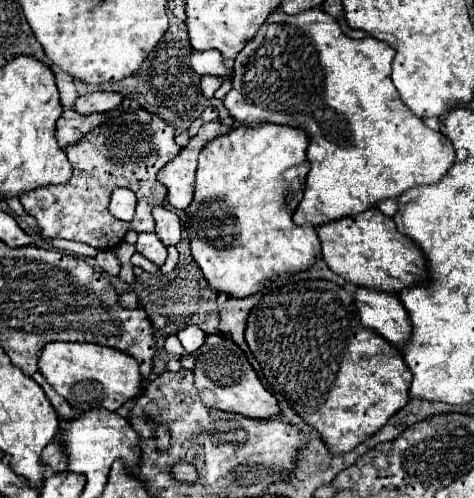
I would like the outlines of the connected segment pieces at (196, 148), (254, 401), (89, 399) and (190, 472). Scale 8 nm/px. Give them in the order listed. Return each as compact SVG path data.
M210 121L204 123L200 127L200 131L188 141L186 147L180 149L180 153L176 155L176 159L172 159L170 163L166 163L160 171L158 171L158 181L166 185L168 189L168 201L172 207L176 209L186 209L192 203L192 195L194 195L194 173L196 173L196 159L198 153L202 151L202 147L228 133L230 127L220 123L220 121Z
M224 333L206 335L204 345L198 349L198 357L194 365L194 387L202 403L212 409L232 411L252 419L268 419L280 413L276 397L262 387L244 351L232 341L230 335Z
M52 341L44 345L40 351L38 371L54 387L54 391L62 395L78 411L88 411L96 407L116 411L142 389L136 359L128 353L116 351L112 347L102 347L96 343Z
M184 461L176 463L176 465L172 467L172 473L174 473L176 479L180 479L180 481L194 481L194 479L198 477L196 467L190 465L190 463L184 463Z

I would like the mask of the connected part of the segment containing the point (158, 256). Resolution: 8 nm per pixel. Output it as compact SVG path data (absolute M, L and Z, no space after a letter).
M138 233L136 251L142 253L144 257L148 257L156 265L164 265L164 261L166 261L166 247L164 247L164 243L160 243L156 233Z

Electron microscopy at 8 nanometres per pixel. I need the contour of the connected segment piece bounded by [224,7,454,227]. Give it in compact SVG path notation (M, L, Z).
M278 7L276 11L272 11L272 15L268 15L268 19L260 25L260 31L244 45L240 55L234 59L232 89L224 97L224 107L228 109L228 113L242 125L252 125L252 123L260 123L260 121L264 121L264 123L280 123L280 125L288 125L288 127L298 127L298 129L306 131L308 137L310 137L310 145L308 145L308 151L306 151L306 157L310 161L310 171L308 171L308 177L306 177L302 201L298 203L298 207L296 207L296 211L292 215L292 219L296 223L308 221L308 223L312 223L316 227L316 225L328 223L332 219L340 219L340 217L346 217L346 215L362 213L368 207L376 205L380 199L398 197L402 191L406 191L406 189L410 189L414 185L428 185L428 183L440 181L440 177L454 163L452 141L448 137L444 137L442 133L432 131L430 127L426 127L424 121L418 119L412 111L408 111L408 107L398 97L398 91L396 91L396 87L392 85L392 79L390 79L394 55L396 55L394 49L384 41L376 41L372 37L368 37L368 39L350 39L348 35L342 33L338 21L332 15L328 15L326 11L308 9L308 11L300 11L296 15L288 15L288 13L282 11L282 7Z

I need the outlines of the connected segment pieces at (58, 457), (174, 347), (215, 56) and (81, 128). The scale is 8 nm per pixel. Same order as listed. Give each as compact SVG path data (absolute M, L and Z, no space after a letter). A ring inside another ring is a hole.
M54 439L52 443L48 443L48 445L44 447L44 451L42 451L42 461L44 461L46 465L50 465L50 469L52 469L54 473L68 469L68 465L66 465L66 463L68 463L68 457L66 457L66 451L64 451L60 439Z
M170 335L166 338L164 348L173 355L181 356L186 353L176 335Z
M218 49L208 51L194 51L192 53L192 67L198 69L200 75L218 75L226 77L232 73L232 67L224 61L222 53Z
M68 109L56 123L56 141L60 147L68 147L70 143L80 141L92 127L104 121L102 113L96 115L78 115L76 111Z

